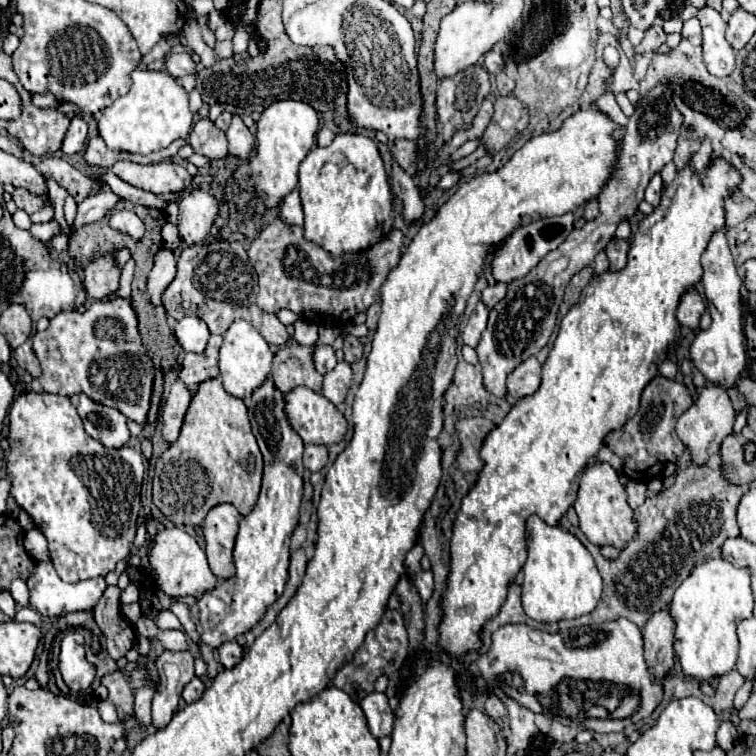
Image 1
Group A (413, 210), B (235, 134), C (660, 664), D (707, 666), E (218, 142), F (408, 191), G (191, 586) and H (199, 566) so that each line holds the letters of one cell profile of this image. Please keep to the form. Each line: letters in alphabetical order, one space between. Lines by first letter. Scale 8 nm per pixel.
A F
B
C
D
E
G H

